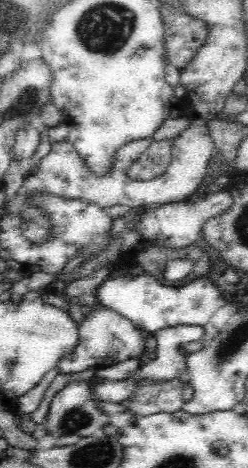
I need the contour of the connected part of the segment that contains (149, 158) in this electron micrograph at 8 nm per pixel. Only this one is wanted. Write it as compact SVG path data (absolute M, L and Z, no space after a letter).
M173 137L152 141L127 168L133 181L150 180L163 175L172 159Z

